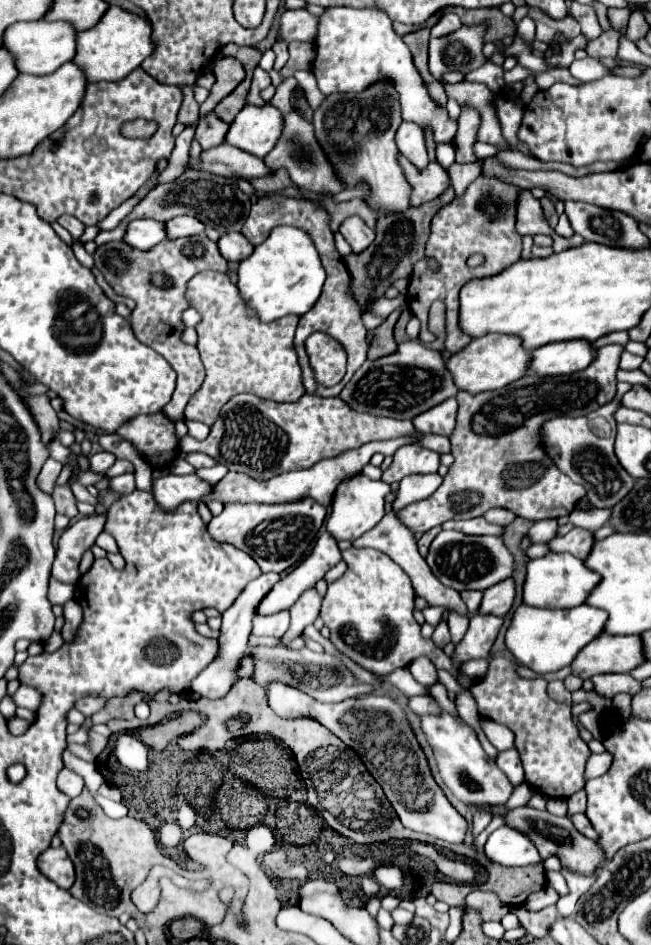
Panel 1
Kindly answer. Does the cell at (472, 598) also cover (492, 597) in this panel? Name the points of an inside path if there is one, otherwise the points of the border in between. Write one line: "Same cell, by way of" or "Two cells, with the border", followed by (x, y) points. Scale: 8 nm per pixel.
Two cells, with the border (479, 613), (479, 608), (481, 607), (481, 602), (483, 599), (483, 591)

